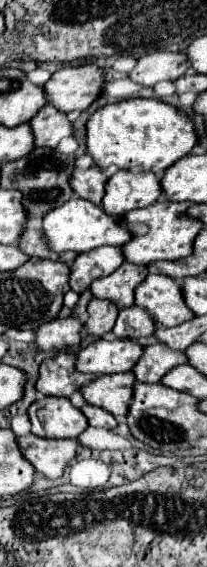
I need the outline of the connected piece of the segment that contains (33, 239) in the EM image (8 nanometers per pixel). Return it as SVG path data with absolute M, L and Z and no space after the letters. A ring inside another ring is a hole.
M30 220L30 222L26 224L26 230L24 230L18 246L20 246L22 250L26 250L28 256L60 260L60 262L66 262L66 264L72 264L72 262L76 260L76 256L78 256L78 254L74 254L74 252L62 252L62 254L58 254L58 252L50 250L48 244L46 244L46 238L44 238L44 230L40 228L40 222L36 222L36 220Z

